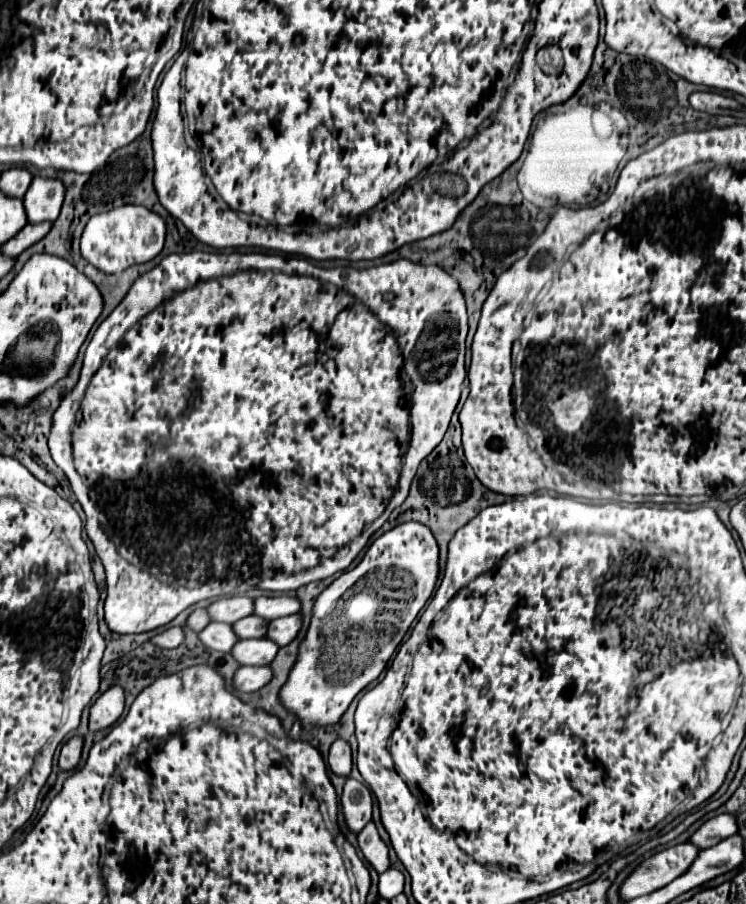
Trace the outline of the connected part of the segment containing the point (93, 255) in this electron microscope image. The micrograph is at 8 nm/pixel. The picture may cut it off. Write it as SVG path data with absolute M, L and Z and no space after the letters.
M123 205L107 213L93 215L81 235L81 255L103 273L119 273L131 265L151 261L163 249L165 223L141 205Z

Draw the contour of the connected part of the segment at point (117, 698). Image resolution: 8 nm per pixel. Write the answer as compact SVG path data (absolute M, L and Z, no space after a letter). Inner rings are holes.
M113 685L109 687L93 705L91 705L91 715L89 715L89 731L103 731L111 727L123 713L123 689Z

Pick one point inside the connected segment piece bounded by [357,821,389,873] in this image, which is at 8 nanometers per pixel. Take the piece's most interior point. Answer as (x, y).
(370, 843)

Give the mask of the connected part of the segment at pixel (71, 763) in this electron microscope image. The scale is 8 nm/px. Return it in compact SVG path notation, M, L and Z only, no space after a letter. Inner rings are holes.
M73 737L69 739L59 755L59 767L63 771L73 771L79 765L81 759L81 747L83 747L83 739L81 737Z

